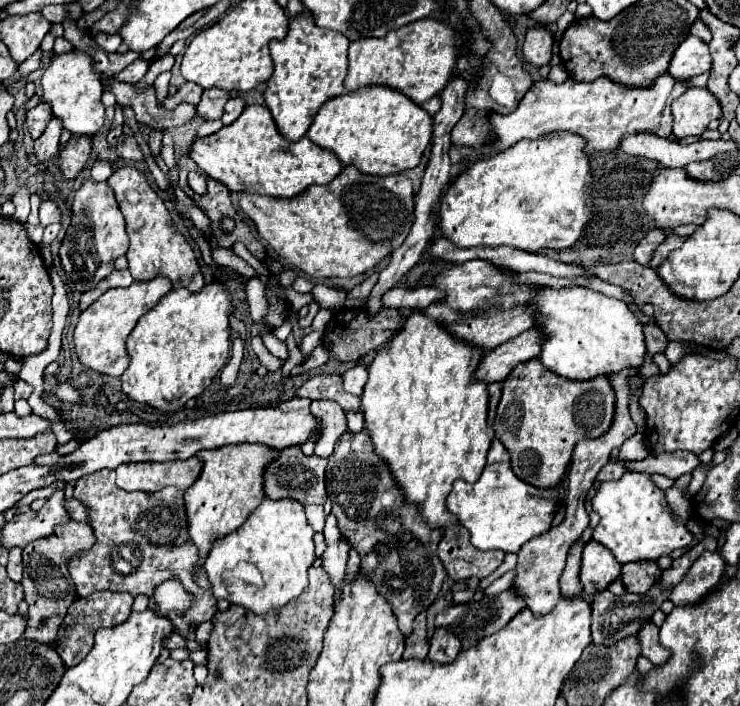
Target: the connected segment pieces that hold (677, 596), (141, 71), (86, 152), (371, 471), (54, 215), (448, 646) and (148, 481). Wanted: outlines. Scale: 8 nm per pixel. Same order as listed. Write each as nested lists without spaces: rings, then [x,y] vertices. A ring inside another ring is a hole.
[[[702,552],[698,560],[690,566],[690,570],[684,574],[684,580],[676,584],[676,588],[670,594],[670,600],[680,604],[694,604],[696,600],[702,600],[722,578],[724,574],[724,558],[718,552]]]
[[[138,58],[138,60],[134,60],[128,68],[124,68],[116,78],[118,78],[118,80],[122,80],[122,82],[138,82],[138,80],[142,80],[142,76],[146,74],[148,64],[150,64],[148,60]]]
[[[74,136],[60,152],[60,170],[64,178],[72,180],[80,174],[92,152],[92,136]]]
[[[366,430],[358,434],[344,432],[338,438],[334,454],[328,458],[326,490],[340,532],[362,558],[362,572],[392,604],[398,628],[408,638],[414,618],[438,598],[446,578],[446,568],[436,556],[442,530],[428,528],[420,514],[416,516],[416,506],[404,504],[404,496],[396,488],[388,466],[374,454]]]
[[[54,200],[40,202],[40,224],[42,226],[48,226],[48,224],[54,224],[60,220],[62,220],[62,212]]]
[[[438,628],[430,640],[428,660],[438,662],[438,664],[448,664],[448,662],[456,660],[460,650],[462,650],[460,640],[452,632],[448,632],[446,628]]]
[[[196,456],[174,462],[120,464],[120,468],[116,468],[116,484],[128,492],[160,492],[166,486],[186,490],[200,476],[200,470],[202,462]]]

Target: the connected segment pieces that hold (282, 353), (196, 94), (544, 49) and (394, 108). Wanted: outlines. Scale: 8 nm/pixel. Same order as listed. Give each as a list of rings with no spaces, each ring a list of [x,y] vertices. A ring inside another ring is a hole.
[[[268,334],[268,336],[264,338],[264,346],[266,346],[276,358],[280,358],[280,360],[286,360],[286,358],[288,358],[288,348],[286,348],[286,344],[280,342],[280,340],[276,340],[272,334]]]
[[[184,82],[184,84],[176,90],[176,94],[166,96],[164,106],[166,106],[168,110],[172,110],[172,108],[176,108],[176,106],[182,104],[182,102],[198,104],[198,102],[200,102],[200,94],[202,94],[202,88],[200,88],[198,84],[194,84],[194,82]]]
[[[530,28],[522,44],[524,58],[534,66],[546,66],[552,60],[552,34],[546,28]]]
[[[368,86],[368,88],[358,88],[356,92],[340,94],[332,100],[326,100],[320,112],[316,114],[312,126],[308,128],[306,136],[320,148],[336,152],[336,156],[340,158],[344,166],[356,166],[364,174],[388,176],[388,174],[396,174],[400,170],[418,166],[422,152],[432,140],[432,116],[426,114],[426,110],[420,108],[418,104],[412,104],[408,96],[400,96],[400,92],[392,92],[392,88]]]

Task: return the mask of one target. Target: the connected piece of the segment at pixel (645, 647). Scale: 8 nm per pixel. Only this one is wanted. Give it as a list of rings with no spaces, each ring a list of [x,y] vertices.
[[[648,622],[636,636],[640,640],[642,656],[646,656],[652,664],[664,664],[670,658],[670,650],[658,642],[658,626],[654,622]]]

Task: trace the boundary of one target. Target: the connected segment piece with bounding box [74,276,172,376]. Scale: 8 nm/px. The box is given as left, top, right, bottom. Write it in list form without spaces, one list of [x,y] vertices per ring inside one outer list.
[[[156,276],[146,282],[134,282],[128,288],[106,290],[90,308],[80,314],[74,330],[74,346],[82,364],[108,376],[122,376],[124,368],[128,368],[126,338],[130,336],[138,318],[148,312],[170,288],[170,280],[164,280],[164,276]]]

